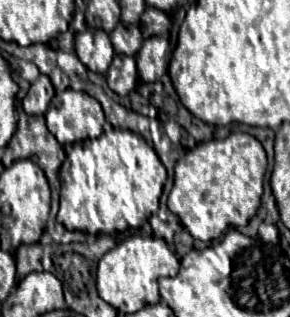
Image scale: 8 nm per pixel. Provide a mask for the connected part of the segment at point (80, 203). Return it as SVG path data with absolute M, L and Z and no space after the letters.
M113 128L97 139L68 144L59 178L61 190L57 221L68 230L112 234L124 232L128 224L138 228L142 220L158 212L166 168L154 148L148 146L140 134Z

